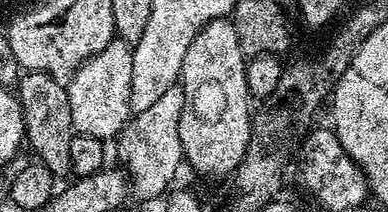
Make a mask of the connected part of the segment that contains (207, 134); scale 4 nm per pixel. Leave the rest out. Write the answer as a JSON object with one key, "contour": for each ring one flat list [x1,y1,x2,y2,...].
{"contour":[[229,17,212,20,188,44,188,52,184,52,184,64,180,85,184,92,184,108,180,116,180,144,182,157,198,174,206,178,222,178,233,175,244,160,246,149,250,143,250,127,252,125,252,99,248,92,246,79,247,55,243,54,236,28]]}

